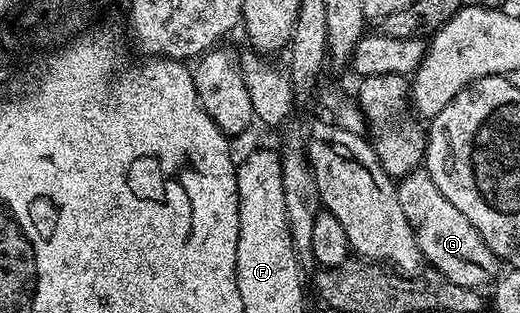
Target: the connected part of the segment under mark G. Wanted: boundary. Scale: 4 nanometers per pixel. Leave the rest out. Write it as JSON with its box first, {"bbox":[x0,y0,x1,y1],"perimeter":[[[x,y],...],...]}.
{"bbox":[397,168,503,288],"perimeter":[[[424,168],[412,170],[400,179],[397,195],[399,204],[403,204],[403,216],[407,216],[417,237],[422,259],[428,265],[430,262],[440,277],[474,288],[485,288],[497,281],[503,270],[501,259],[491,252],[491,248],[487,248],[475,224],[471,224],[471,220],[467,220],[467,216],[463,216],[463,212],[459,212],[459,208],[455,208],[455,204],[451,204],[439,188],[435,188]]]}

